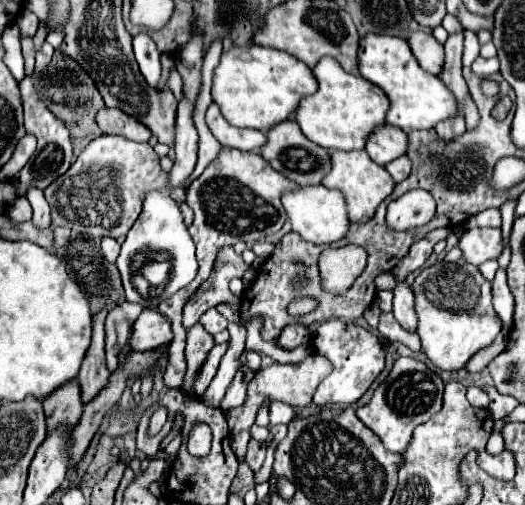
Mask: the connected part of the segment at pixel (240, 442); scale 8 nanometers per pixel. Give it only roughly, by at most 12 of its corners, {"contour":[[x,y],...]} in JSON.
{"contour":[[249,431],[233,435],[231,447],[239,459],[245,461]]}

